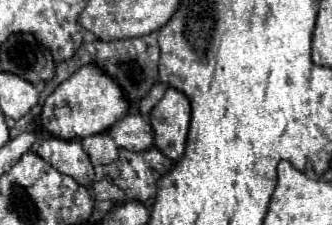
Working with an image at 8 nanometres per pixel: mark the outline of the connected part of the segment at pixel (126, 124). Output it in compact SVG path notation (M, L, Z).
M129 113L109 129L115 143L129 151L145 151L155 143L153 127L139 113Z

